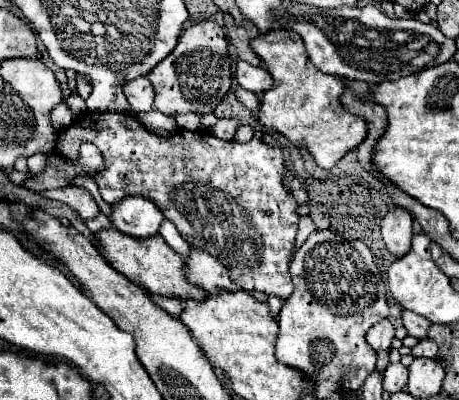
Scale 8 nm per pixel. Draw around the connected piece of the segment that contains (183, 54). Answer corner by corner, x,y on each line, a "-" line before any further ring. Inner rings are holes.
200,21
188,27
180,37
178,47
150,71
148,79
156,91
154,109
164,115
176,117
190,111
200,115
212,113
232,87
228,41
222,27
216,21

